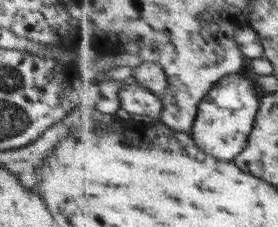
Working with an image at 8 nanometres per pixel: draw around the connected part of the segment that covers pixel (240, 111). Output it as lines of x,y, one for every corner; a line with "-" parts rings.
230,74
222,78
213,88
204,102
193,127
193,138
196,138
201,150
213,154
221,160
236,160
246,148
253,127
256,125
256,114
261,106
261,92
253,80
248,80
241,74

